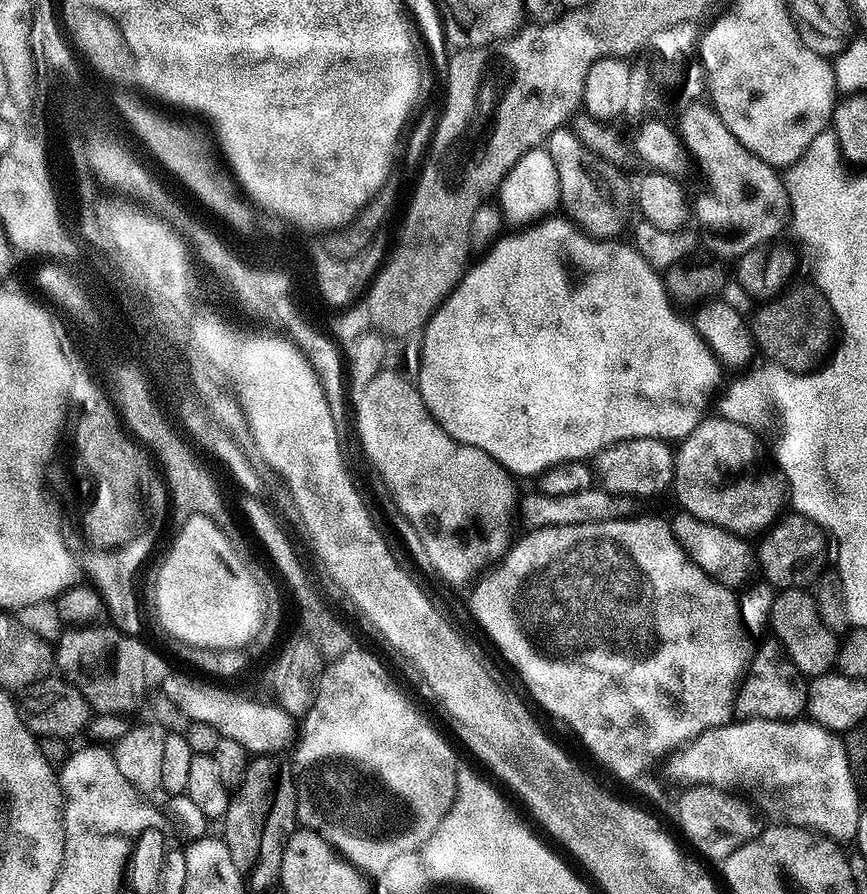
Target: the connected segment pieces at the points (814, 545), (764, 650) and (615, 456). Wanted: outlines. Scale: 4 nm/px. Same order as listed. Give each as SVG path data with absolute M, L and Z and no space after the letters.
M795 514L785 515L759 537L760 548L755 549L758 572L765 576L773 589L803 588L811 585L825 571L830 560L830 536L810 518Z
M768 638L761 648L759 645L755 649L752 663L736 689L735 715L746 720L794 720L803 717L808 706L808 686L809 681L794 666L783 646L775 638Z
M650 438L620 440L610 444L594 456L594 476L599 487L619 496L654 496L673 487L676 474L676 457L673 449L665 441Z

